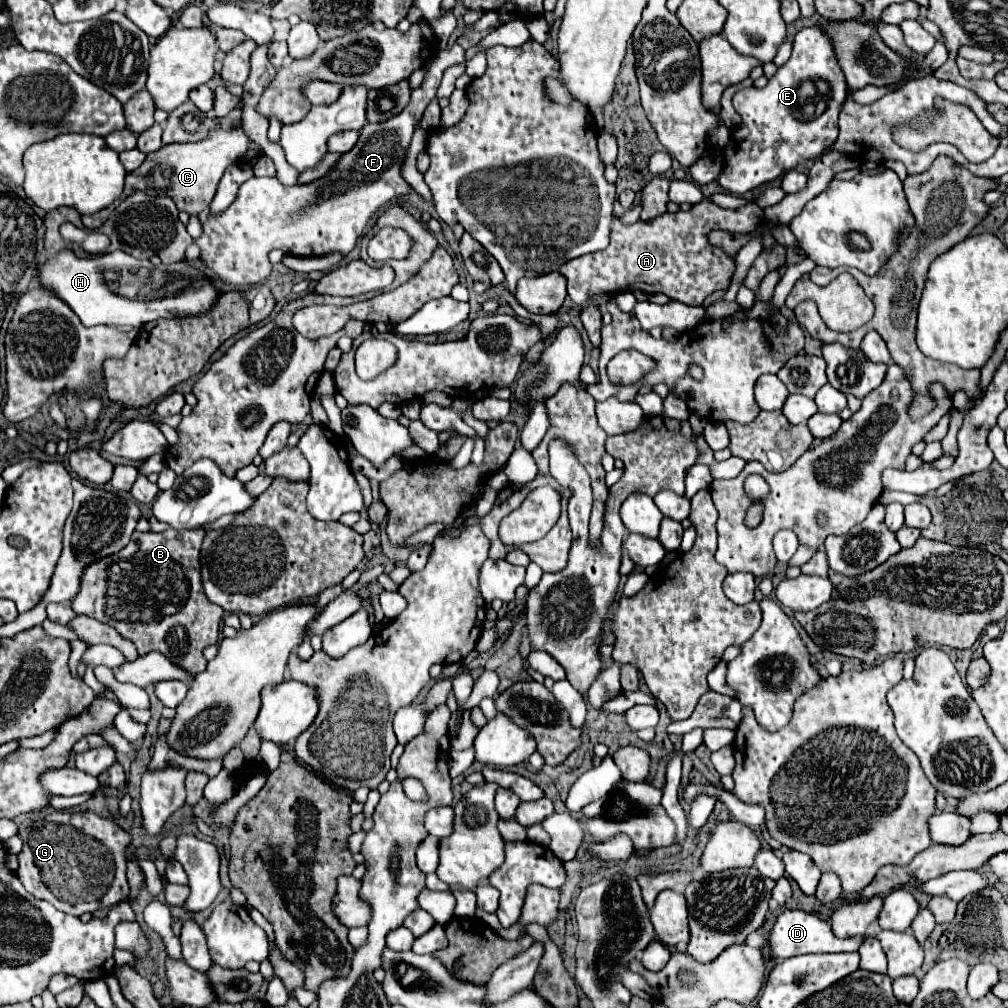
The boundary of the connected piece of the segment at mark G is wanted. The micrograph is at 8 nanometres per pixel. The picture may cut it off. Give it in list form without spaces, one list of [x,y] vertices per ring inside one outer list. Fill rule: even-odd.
[[[54,812],[20,832],[20,838],[24,848],[18,854],[18,878],[30,894],[54,904],[58,910],[82,916],[128,896],[124,848],[130,834],[112,820],[94,812]]]

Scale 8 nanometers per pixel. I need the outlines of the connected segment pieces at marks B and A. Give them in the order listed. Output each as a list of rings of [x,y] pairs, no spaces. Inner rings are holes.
[[[168,528],[166,532],[134,532],[134,538],[126,546],[126,550],[120,550],[118,554],[112,554],[110,558],[102,558],[102,562],[94,562],[90,570],[86,570],[82,580],[82,590],[72,600],[72,610],[76,614],[94,616],[96,620],[116,628],[124,638],[130,638],[138,654],[148,654],[152,650],[158,650],[164,654],[174,666],[188,672],[188,680],[192,680],[196,674],[206,670],[206,658],[202,656],[202,650],[210,644],[218,642],[218,626],[222,620],[222,608],[212,604],[200,584],[200,546],[204,538],[204,530],[174,530]],[[164,610],[178,610],[172,616],[164,616]]]
[[[708,198],[694,204],[688,212],[666,212],[650,222],[636,222],[632,226],[624,226],[614,218],[610,246],[598,254],[586,254],[574,258],[574,262],[566,262],[560,268],[560,274],[568,280],[568,296],[576,304],[584,304],[590,294],[602,294],[602,290],[642,290],[650,294],[662,292],[670,300],[688,306],[702,306],[706,296],[712,292],[728,290],[736,270],[736,258],[726,254],[722,248],[712,246],[708,234],[714,230],[750,234],[762,220],[764,210],[754,202],[726,210]]]

